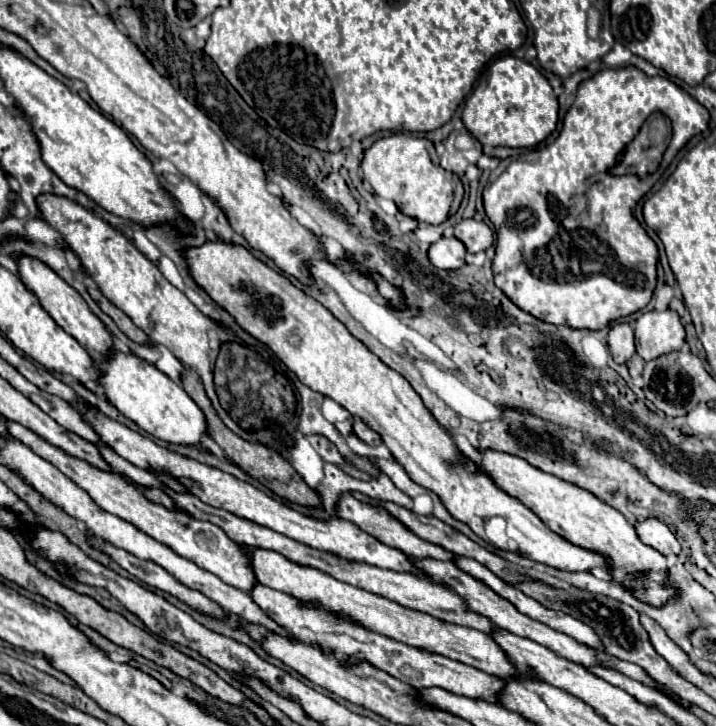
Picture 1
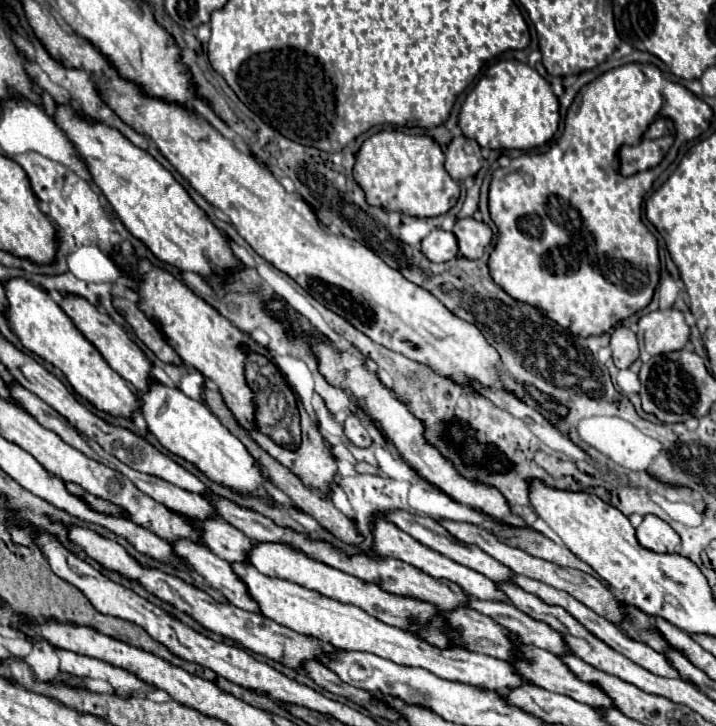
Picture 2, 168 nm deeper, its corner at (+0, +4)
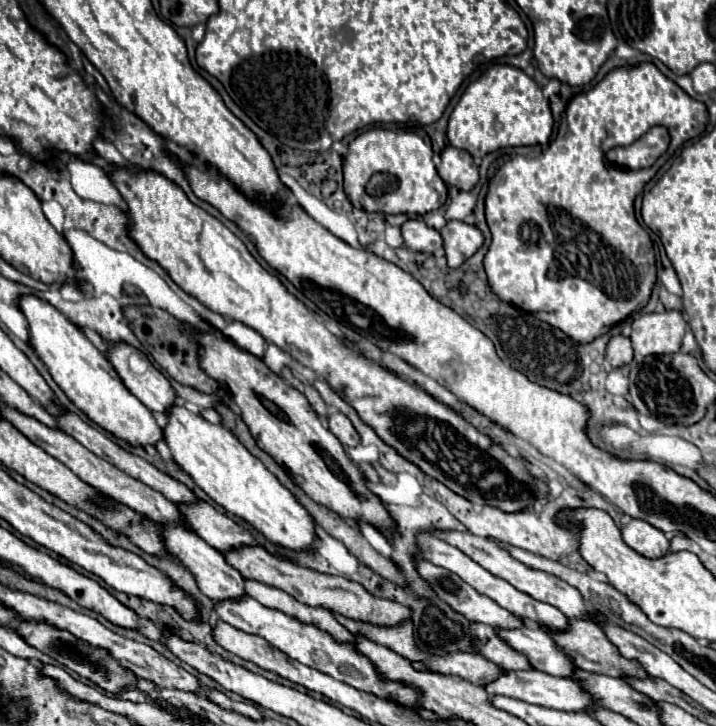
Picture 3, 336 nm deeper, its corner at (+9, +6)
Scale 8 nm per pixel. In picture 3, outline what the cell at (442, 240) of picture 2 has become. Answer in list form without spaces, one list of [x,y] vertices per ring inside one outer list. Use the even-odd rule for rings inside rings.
[[[406,220],[402,226],[402,238],[404,246],[416,252],[428,252],[432,254],[434,250],[442,248],[442,236],[438,230],[428,228],[422,220]]]

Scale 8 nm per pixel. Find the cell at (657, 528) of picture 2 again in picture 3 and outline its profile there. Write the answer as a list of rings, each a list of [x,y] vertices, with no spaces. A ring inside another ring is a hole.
[[[632,520],[626,528],[622,528],[622,538],[630,548],[646,558],[662,558],[670,552],[666,534],[658,532],[658,528],[650,526],[644,520]]]

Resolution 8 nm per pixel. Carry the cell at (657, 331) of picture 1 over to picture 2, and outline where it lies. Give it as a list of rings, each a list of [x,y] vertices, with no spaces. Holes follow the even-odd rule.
[[[677,308],[657,310],[639,318],[637,337],[639,358],[647,362],[657,354],[681,350],[689,340],[689,326]]]

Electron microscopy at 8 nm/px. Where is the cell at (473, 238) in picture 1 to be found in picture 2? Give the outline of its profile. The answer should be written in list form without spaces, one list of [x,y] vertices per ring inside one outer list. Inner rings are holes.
[[[459,218],[453,226],[453,234],[457,236],[459,252],[465,258],[481,258],[493,238],[493,230],[475,218]]]

